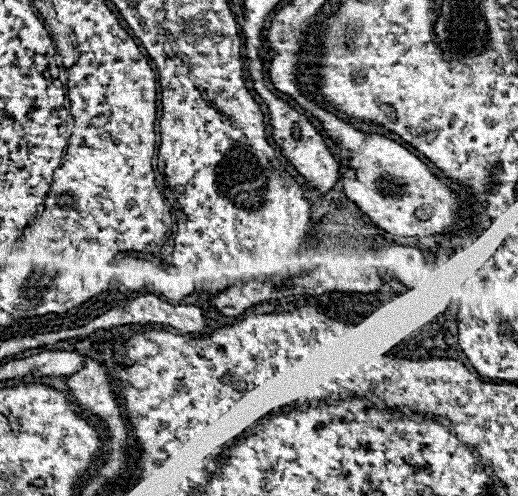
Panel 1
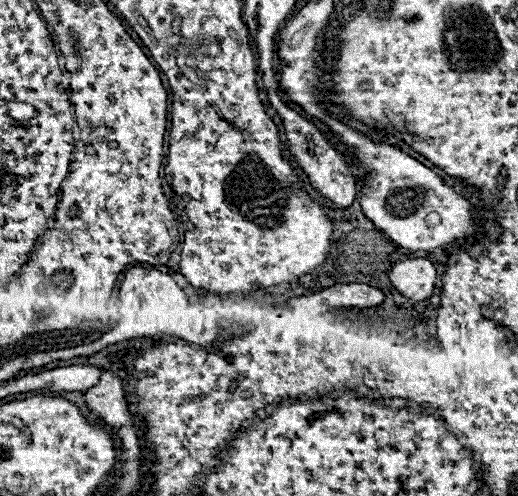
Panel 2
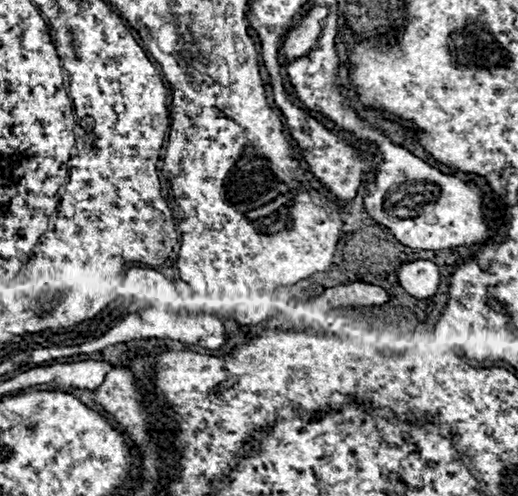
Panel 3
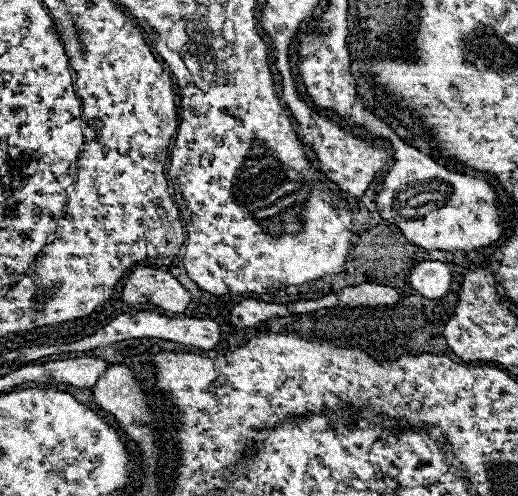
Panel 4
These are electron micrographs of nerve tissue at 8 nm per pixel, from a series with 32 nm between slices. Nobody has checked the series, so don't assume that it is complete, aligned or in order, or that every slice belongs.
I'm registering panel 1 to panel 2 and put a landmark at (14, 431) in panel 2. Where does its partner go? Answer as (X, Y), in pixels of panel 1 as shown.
(2, 416)

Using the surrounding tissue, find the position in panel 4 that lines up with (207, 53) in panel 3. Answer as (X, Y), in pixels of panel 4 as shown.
(215, 54)

